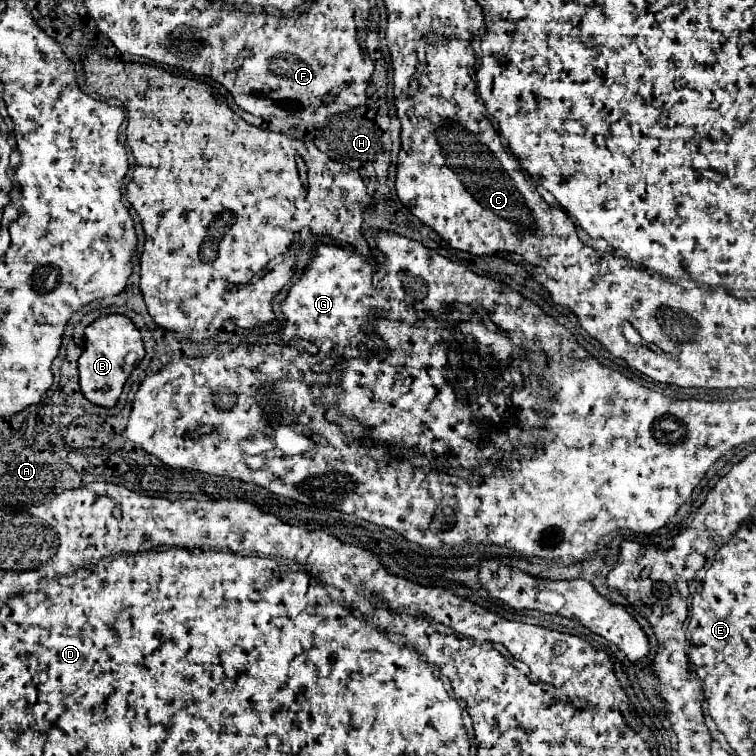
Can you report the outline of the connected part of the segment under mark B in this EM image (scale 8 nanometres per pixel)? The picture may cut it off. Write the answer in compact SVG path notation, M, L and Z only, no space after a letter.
M125 315L99 317L85 329L85 347L79 357L79 385L91 403L101 407L113 407L117 403L123 385L133 371L133 365L125 363L125 357L131 351L135 351L139 357L145 355L141 333Z

